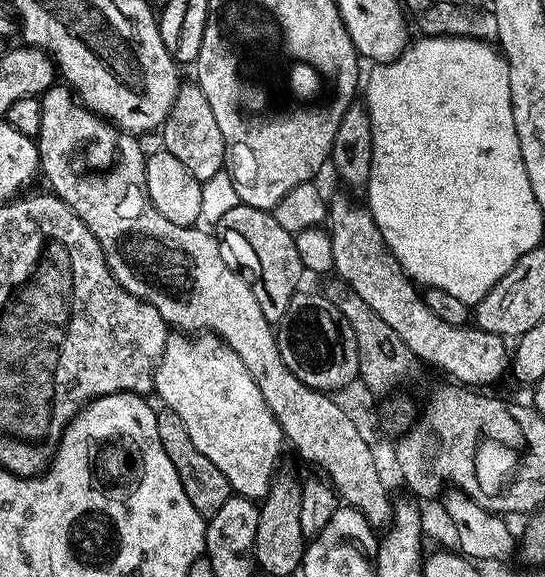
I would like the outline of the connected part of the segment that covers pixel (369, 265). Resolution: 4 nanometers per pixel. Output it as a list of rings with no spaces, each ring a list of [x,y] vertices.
[[[337,197],[328,202],[327,221],[333,224],[328,226],[327,232],[331,239],[335,273],[349,284],[348,288],[372,313],[383,319],[383,323],[387,323],[387,327],[407,343],[418,362],[426,361],[431,368],[454,377],[457,380],[454,382],[465,387],[493,385],[504,373],[506,375],[511,365],[510,350],[505,350],[506,338],[476,327],[445,323],[437,318],[432,308],[421,302],[418,286],[398,265],[397,258],[386,250],[385,240],[368,208],[361,206],[360,209]]]

